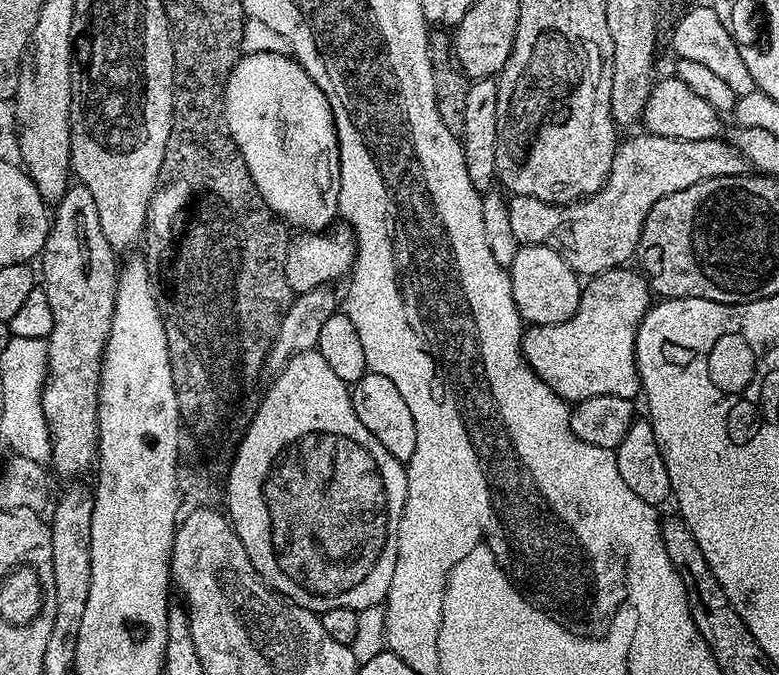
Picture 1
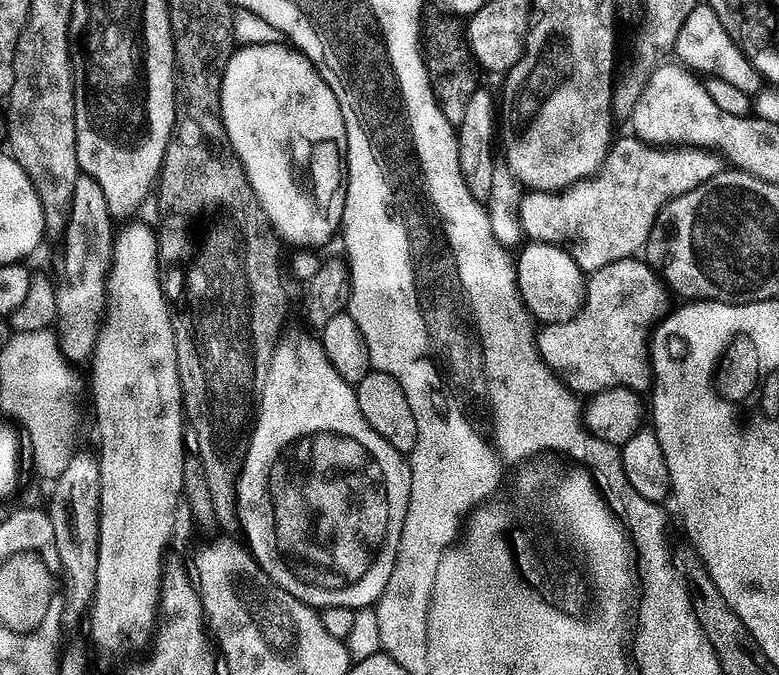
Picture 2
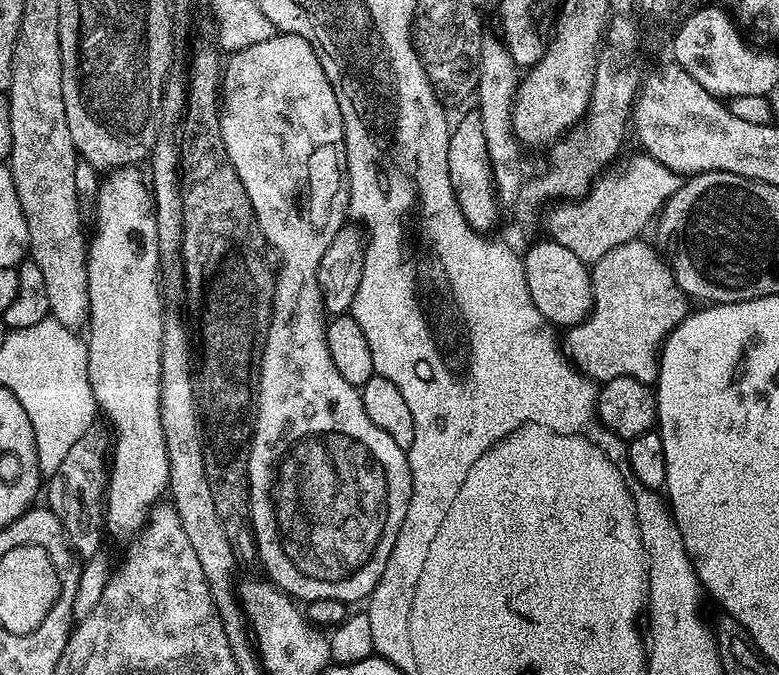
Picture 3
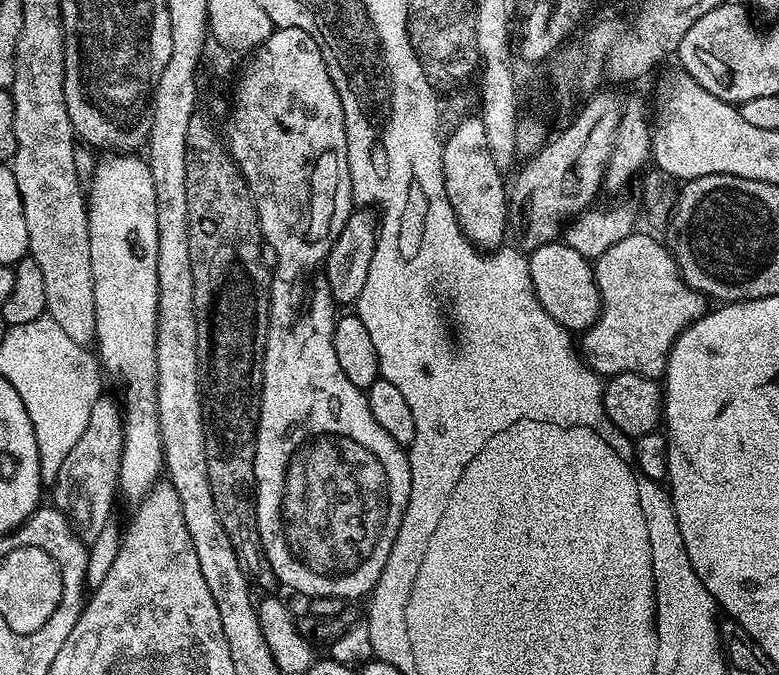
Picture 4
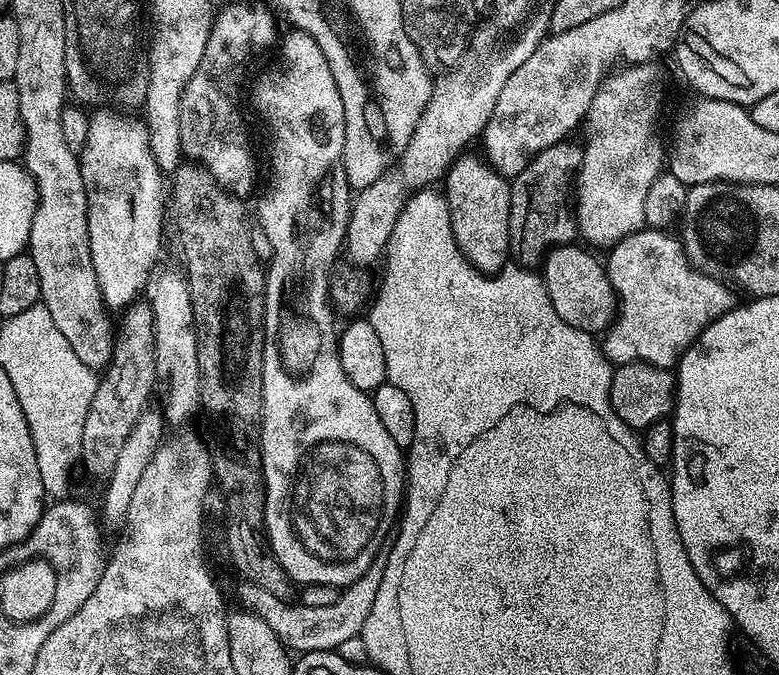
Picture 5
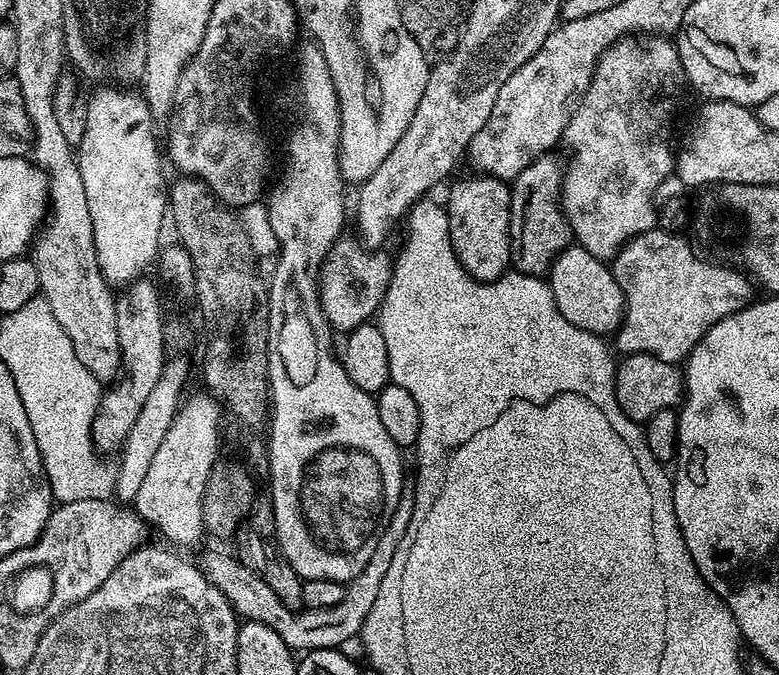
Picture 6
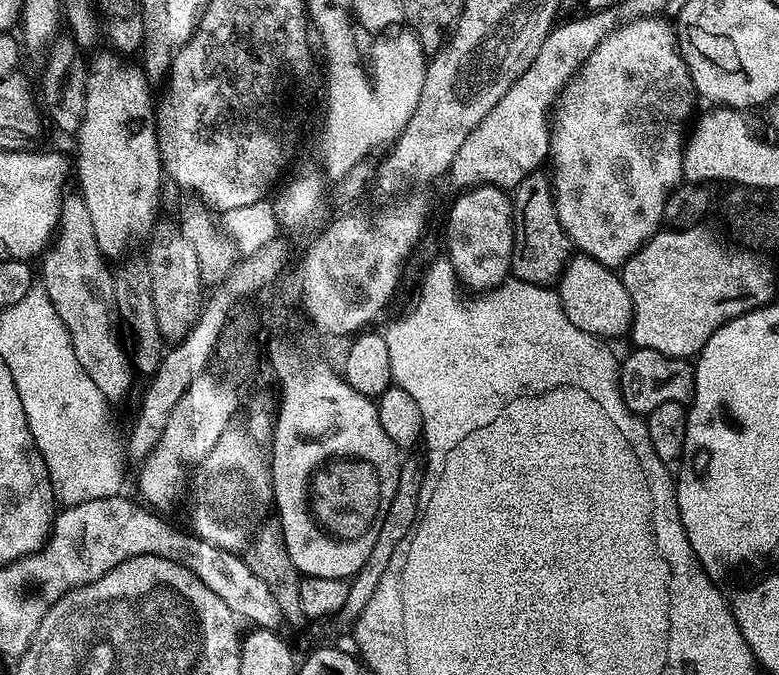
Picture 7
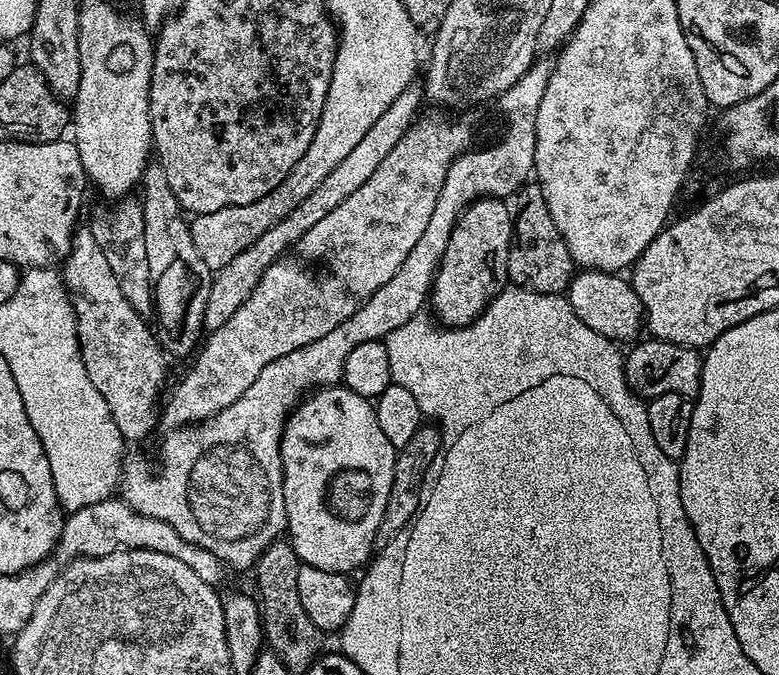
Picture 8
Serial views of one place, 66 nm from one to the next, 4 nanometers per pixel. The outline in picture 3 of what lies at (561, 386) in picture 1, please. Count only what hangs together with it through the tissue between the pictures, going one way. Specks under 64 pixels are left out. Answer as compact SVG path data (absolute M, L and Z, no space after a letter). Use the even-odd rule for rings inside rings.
M637 238L622 246L614 246L610 254L602 254L602 258L591 265L592 310L581 324L573 324L567 329L565 336L568 337L565 340L563 337L562 344L571 363L593 382L625 376L638 378L638 382L643 384L655 385L656 376L660 373L660 350L664 346L664 339L682 323L690 311L689 297L678 286L665 257L658 254L649 241L648 244L644 238Z

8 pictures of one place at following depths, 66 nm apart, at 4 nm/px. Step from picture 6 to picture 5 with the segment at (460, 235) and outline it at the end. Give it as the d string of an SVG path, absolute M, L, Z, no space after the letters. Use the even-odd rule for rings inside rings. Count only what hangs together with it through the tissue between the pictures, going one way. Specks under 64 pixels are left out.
M461 154L443 177L442 195L448 203L450 226L460 252L480 272L495 274L510 260L511 183L501 176L487 159Z

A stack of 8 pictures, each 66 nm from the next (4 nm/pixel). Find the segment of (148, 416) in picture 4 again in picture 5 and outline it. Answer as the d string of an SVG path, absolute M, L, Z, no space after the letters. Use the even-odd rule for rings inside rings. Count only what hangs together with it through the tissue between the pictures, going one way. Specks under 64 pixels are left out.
M108 118L106 120L93 119L88 126L88 137L86 138L86 146L83 151L78 154L80 162L80 173L82 174L82 182L84 183L84 189L88 195L88 237L90 238L90 254L93 256L94 262L94 274L96 275L96 281L100 287L100 294L104 299L105 305L109 309L122 308L127 309L129 305L137 299L136 295L143 293L148 286L148 275L152 272L152 269L157 267L158 260L156 255L160 252L160 234L162 232L162 216L164 214L164 202L166 206L166 190L164 198L164 190L160 179L162 179L162 173L159 166L154 162L154 154L150 150L150 142L148 141L148 129L144 126L135 128L128 120L114 120Z

